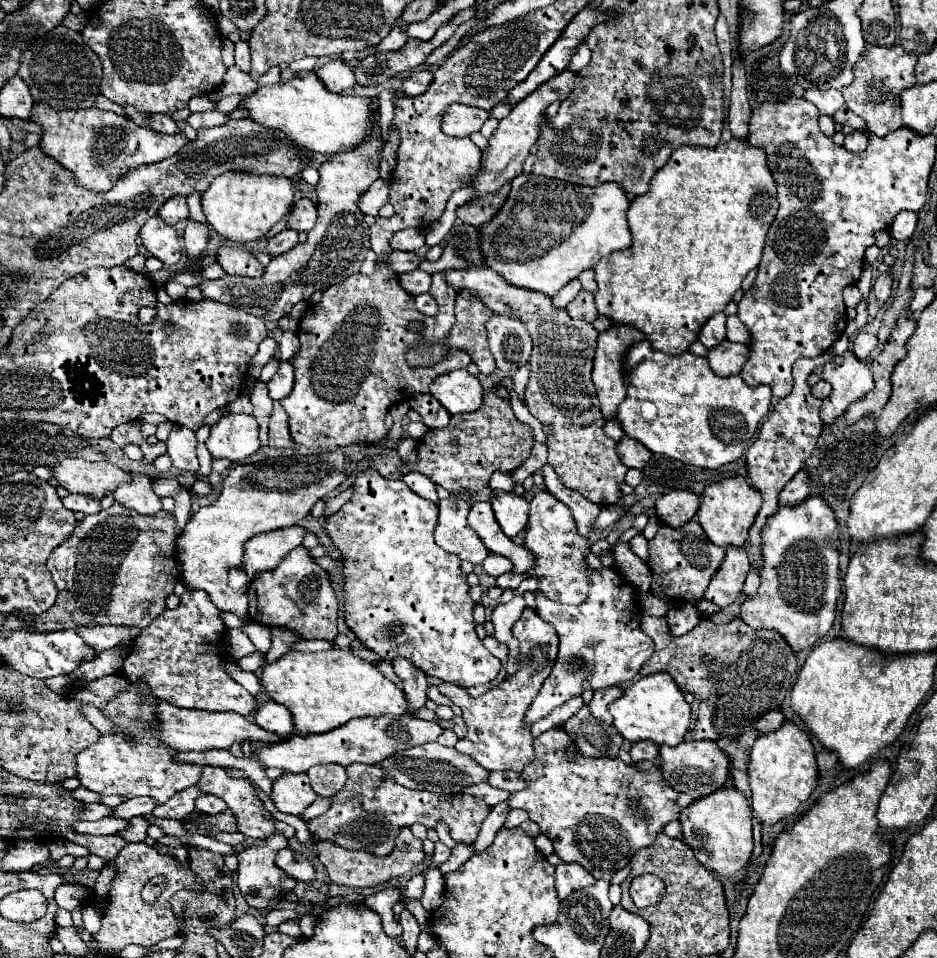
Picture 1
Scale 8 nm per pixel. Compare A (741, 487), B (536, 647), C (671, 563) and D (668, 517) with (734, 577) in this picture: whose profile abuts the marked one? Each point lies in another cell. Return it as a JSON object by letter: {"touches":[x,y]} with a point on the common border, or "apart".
{"A":{"touches":[734,546]},"B":"apart","C":{"touches":[715,574]},"D":"apart"}

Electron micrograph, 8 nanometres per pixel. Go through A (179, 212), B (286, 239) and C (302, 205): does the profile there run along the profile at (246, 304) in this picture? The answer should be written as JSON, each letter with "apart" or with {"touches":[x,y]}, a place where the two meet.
{"A":"apart","B":{"touches":[286,251]},"C":{"touches":[316,219]}}

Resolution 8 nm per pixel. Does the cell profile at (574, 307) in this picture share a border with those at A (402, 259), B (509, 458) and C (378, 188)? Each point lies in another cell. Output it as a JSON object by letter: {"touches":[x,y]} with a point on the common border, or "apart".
{"A":"apart","B":"apart","C":"apart"}

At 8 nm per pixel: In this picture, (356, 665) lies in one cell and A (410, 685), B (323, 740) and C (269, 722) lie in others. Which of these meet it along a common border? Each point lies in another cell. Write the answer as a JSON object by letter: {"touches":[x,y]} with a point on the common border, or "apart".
{"A":{"touches":[405,700]},"B":{"touches":[347,722]},"C":{"touches":[289,713]}}

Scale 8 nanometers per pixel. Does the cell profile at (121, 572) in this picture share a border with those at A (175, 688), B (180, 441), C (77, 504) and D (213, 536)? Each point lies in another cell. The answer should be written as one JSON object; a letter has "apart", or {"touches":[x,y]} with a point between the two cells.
{"A":{"touches":[154,619]},"B":"apart","C":{"touches":[93,513]},"D":{"touches":[176,564]}}

